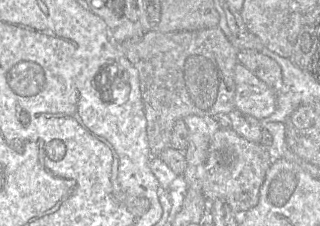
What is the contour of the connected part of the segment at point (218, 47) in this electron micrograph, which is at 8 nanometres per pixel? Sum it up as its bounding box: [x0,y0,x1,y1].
[119,28,239,156]

